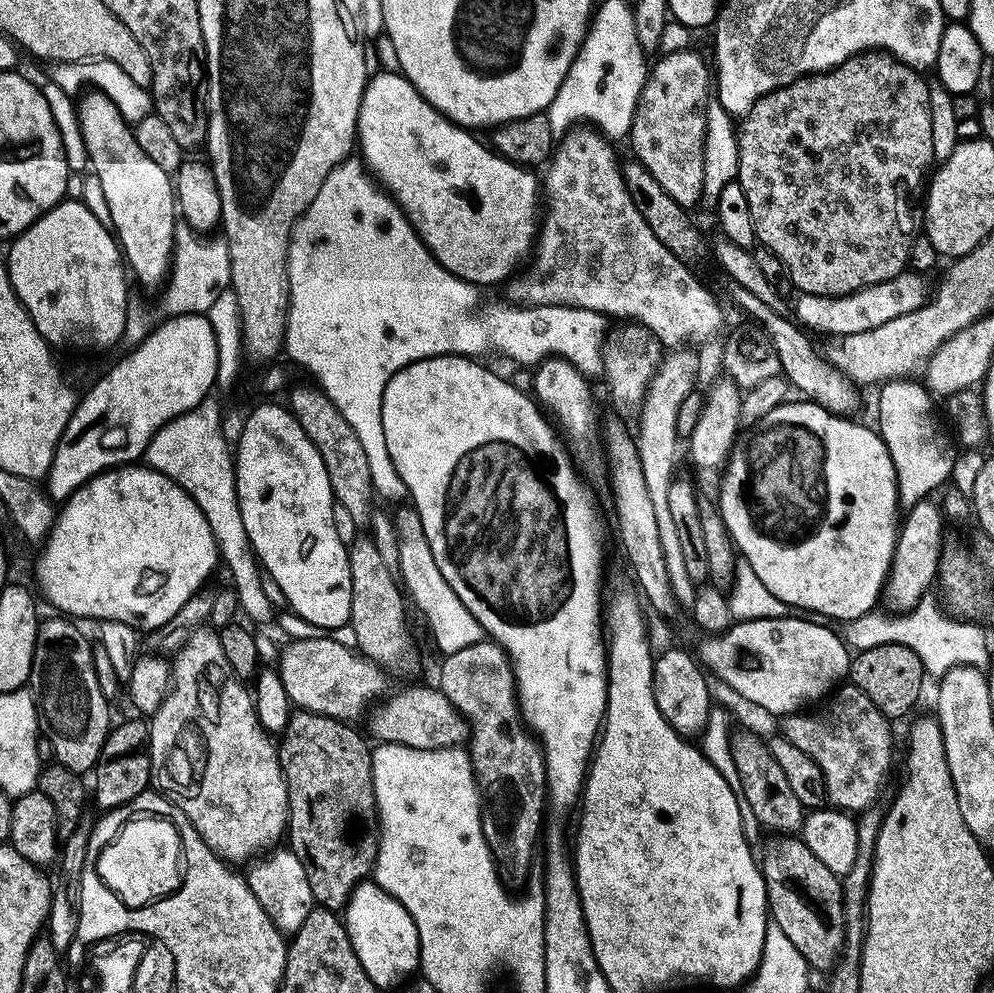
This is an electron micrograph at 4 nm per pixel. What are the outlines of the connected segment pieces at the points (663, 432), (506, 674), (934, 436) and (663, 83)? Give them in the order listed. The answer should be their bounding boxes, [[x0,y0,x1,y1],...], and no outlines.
[[637,348,700,609],[439,642,548,882],[878,378,958,510],[630,52,714,210]]

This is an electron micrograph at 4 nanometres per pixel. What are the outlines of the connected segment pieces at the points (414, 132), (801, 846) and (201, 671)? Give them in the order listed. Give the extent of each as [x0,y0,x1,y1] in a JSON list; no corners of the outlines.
[[358,70,542,286],[762,834,848,974],[150,627,290,866]]

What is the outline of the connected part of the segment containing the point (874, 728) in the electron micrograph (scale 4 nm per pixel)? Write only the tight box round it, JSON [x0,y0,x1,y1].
[783,686,893,814]

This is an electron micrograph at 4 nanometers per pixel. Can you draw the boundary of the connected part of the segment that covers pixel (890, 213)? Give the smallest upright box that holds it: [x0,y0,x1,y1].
[738,51,936,296]

